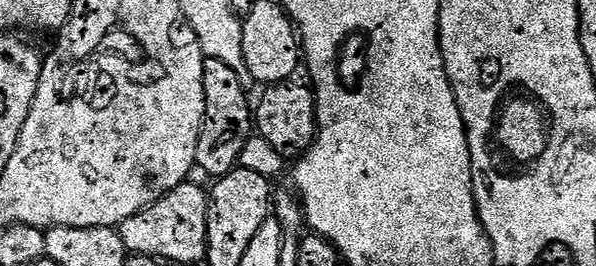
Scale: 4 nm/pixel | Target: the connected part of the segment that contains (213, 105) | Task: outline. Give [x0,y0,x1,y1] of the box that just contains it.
[196,59,254,180]

